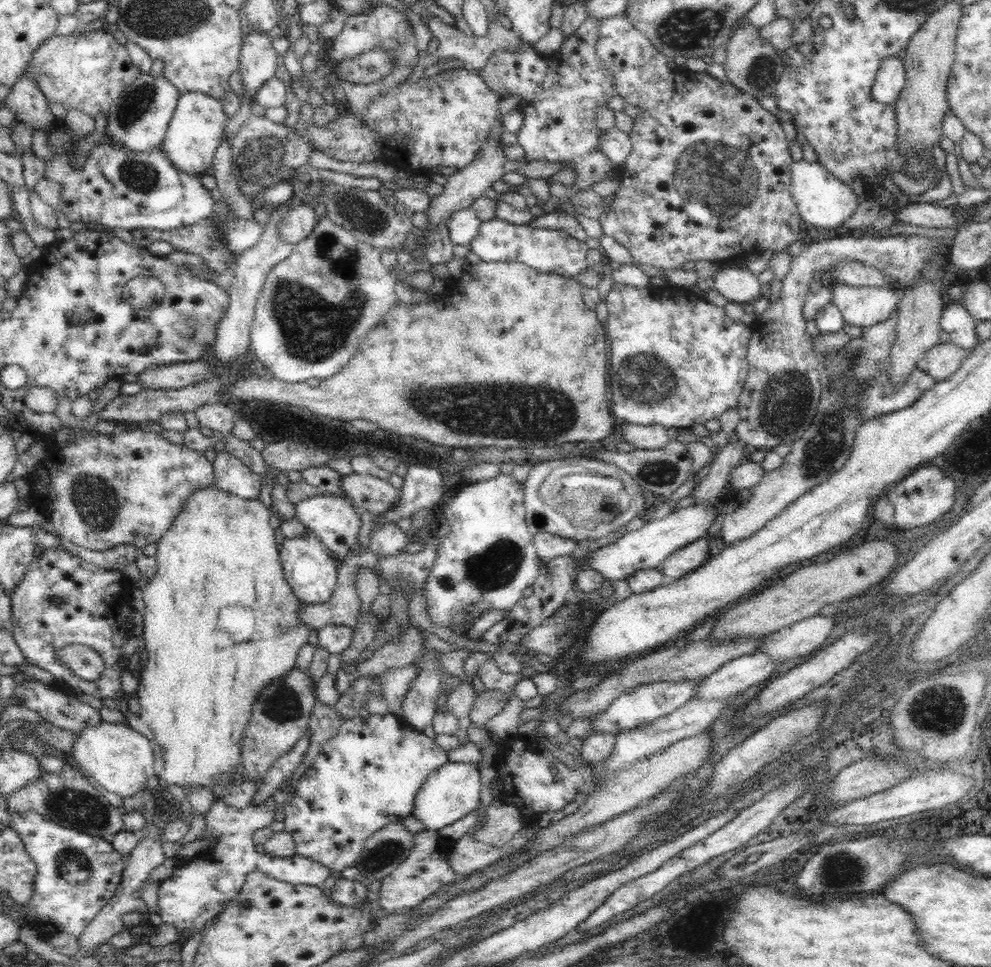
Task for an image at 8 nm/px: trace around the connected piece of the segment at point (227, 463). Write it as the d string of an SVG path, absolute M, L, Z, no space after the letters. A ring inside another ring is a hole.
M224 449L216 452L213 464L215 487L244 500L256 500L260 496L261 477Z

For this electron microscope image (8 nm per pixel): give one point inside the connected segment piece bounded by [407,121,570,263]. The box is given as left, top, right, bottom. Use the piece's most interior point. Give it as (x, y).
(461, 188)

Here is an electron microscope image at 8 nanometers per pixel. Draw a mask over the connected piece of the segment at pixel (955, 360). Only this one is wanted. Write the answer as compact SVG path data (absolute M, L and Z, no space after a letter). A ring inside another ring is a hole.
M953 343L936 344L926 352L925 358L918 363L918 369L927 372L937 381L950 378L962 366L970 352Z

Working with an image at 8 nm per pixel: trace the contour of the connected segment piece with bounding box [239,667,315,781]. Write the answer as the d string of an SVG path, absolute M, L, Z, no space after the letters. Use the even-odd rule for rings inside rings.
M298 668L281 679L271 682L263 688L258 704L254 704L247 730L243 732L241 746L241 767L239 774L243 778L261 781L274 760L286 754L300 738L308 734L310 712L314 706L315 696L312 681Z

